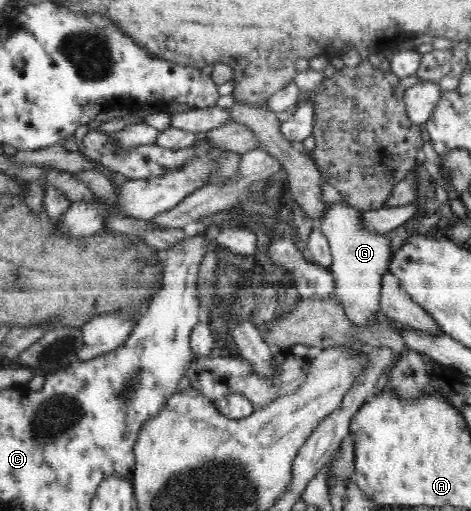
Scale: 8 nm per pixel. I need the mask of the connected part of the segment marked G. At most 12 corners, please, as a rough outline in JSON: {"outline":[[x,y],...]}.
{"outline":[[347,201],[316,223],[329,241],[335,299],[371,328],[391,240]]}

